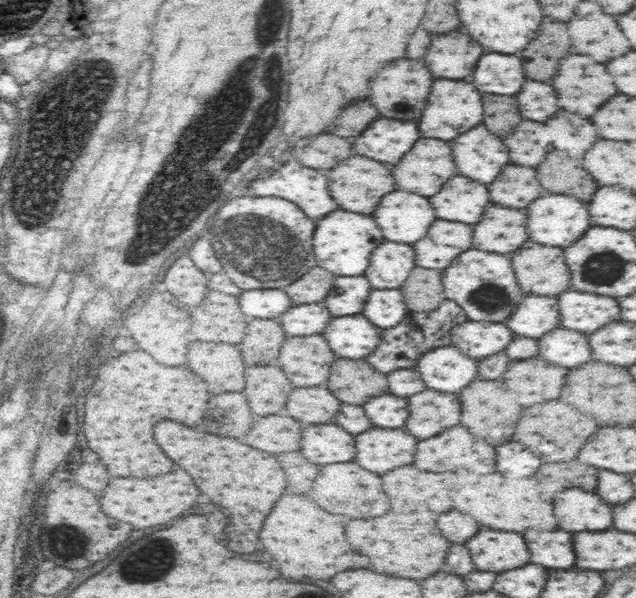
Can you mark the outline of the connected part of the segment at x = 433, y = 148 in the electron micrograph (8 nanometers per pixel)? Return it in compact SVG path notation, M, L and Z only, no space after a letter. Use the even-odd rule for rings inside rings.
M419 139L417 145L393 167L399 189L435 195L455 175L455 161L447 141Z

